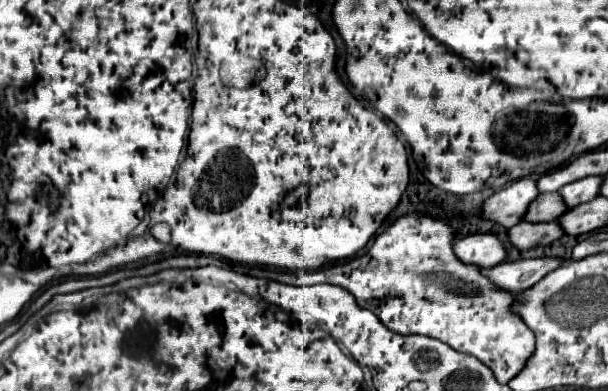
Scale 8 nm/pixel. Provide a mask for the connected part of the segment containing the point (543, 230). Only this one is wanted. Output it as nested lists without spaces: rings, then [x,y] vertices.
[[[519,222],[517,226],[509,228],[509,238],[513,246],[519,250],[529,250],[539,244],[551,244],[563,236],[561,224],[555,222]]]

